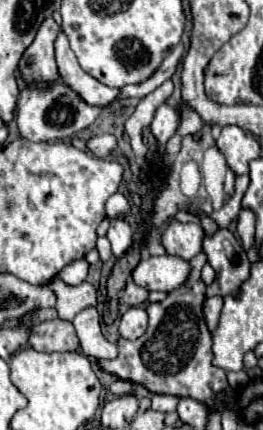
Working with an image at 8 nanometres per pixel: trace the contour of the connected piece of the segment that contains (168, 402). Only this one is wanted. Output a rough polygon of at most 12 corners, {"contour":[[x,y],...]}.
{"contour":[[152,396],[152,410],[176,412],[176,396]]}

